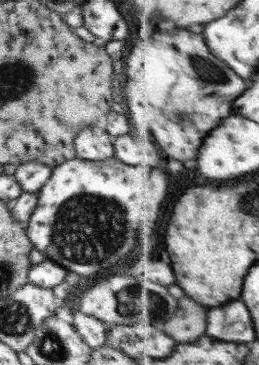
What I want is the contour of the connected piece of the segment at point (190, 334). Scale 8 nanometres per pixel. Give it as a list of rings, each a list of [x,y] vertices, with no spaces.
[[[179,297],[179,308],[171,319],[168,319],[162,329],[168,336],[174,334],[178,342],[196,342],[206,334],[206,308],[196,304],[196,300]]]

